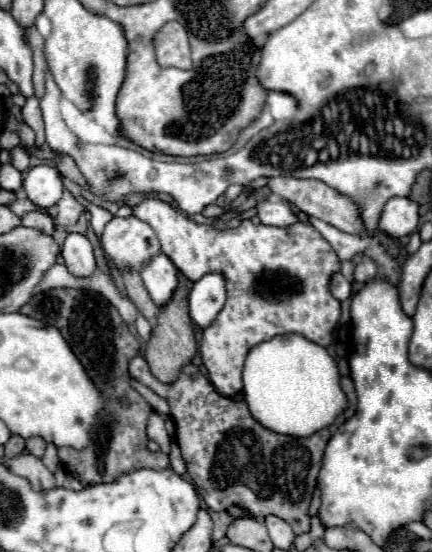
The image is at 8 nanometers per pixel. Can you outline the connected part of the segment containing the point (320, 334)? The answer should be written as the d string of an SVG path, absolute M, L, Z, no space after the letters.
M147 198L133 208L133 214L147 222L159 242L161 252L177 266L177 270L187 276L191 282L197 282L209 272L217 272L225 278L227 286L227 302L225 308L219 312L217 320L203 330L201 338L201 360L209 372L213 386L223 396L237 396L243 388L241 372L243 362L251 346L261 344L263 340L271 340L273 336L289 336L289 334L303 334L305 338L317 342L319 346L333 344L333 330L341 318L339 300L335 300L329 292L329 280L335 272L341 270L341 260L331 250L331 244L321 238L321 234L311 226L297 222L289 228L275 228L265 224L253 224L251 220L243 220L237 228L215 228L211 224L197 224L181 214L177 208L169 206L159 198Z

